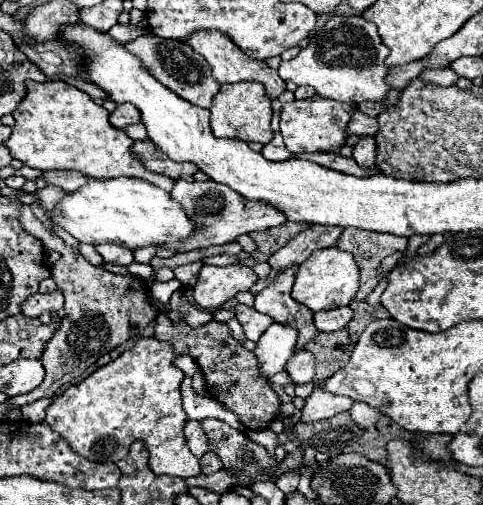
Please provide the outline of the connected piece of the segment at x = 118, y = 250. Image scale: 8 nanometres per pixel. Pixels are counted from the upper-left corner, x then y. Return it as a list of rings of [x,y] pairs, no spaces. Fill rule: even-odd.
[[[100,245],[100,247],[96,247],[96,251],[108,263],[116,263],[116,265],[124,265],[126,267],[126,265],[130,265],[134,261],[132,251],[124,249],[124,247],[118,247],[118,245]]]

